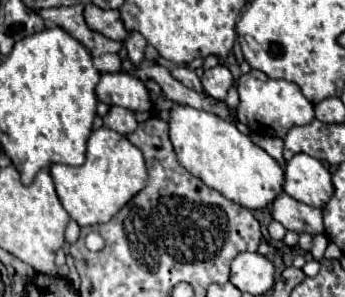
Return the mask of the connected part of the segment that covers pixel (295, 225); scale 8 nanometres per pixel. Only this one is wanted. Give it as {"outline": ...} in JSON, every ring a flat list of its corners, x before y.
{"outline":[[281,193,273,203,271,203,271,217,279,221,285,229,295,231,295,233,323,233,323,217,321,209,309,207,305,203,295,201,287,193]]}

